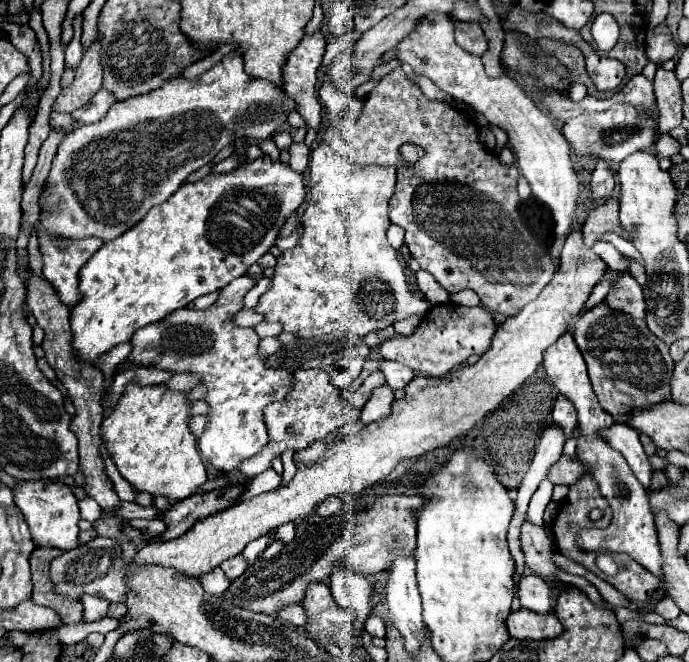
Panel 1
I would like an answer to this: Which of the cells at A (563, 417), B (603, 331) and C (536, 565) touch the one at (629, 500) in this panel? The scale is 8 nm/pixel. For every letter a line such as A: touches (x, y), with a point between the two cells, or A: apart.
A: touches (572, 404)
B: touches (589, 378)
C: apart

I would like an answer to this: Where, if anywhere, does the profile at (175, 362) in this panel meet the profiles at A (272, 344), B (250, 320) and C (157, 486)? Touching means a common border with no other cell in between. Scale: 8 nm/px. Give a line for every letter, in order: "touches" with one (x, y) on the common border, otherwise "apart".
A: touches (257, 350)
B: touches (238, 325)
C: touches (200, 453)

